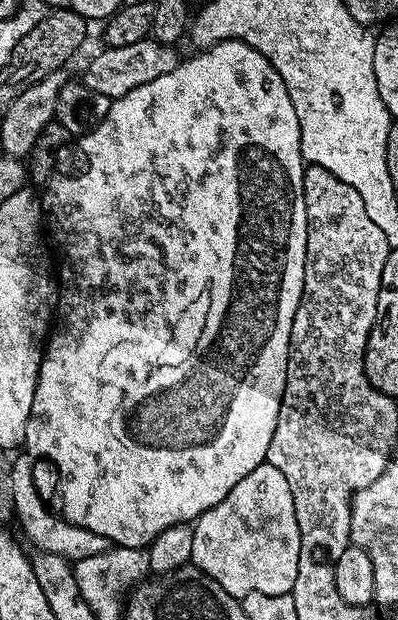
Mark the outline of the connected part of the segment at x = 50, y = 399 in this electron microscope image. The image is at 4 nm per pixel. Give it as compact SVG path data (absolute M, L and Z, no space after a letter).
M227 39L196 54L200 55L192 55L189 59L187 56L180 62L174 69L174 73L166 73L166 77L158 77L155 81L146 81L146 85L138 85L138 89L130 89L130 93L111 100L107 104L108 112L103 112L99 125L93 127L88 134L79 136L80 151L88 162L88 168L81 175L57 174L48 180L42 191L42 215L46 220L46 231L47 234L48 231L52 234L52 239L56 242L56 251L60 254L58 279L62 284L63 294L59 296L54 312L54 330L47 340L44 357L40 361L40 376L34 389L34 405L26 421L26 437L23 446L29 456L37 460L38 458L49 459L60 470L60 495L64 498L63 518L82 529L90 529L90 533L98 533L106 537L109 544L117 547L147 548L148 544L158 537L158 533L179 523L191 524L199 519L202 513L214 509L214 505L218 505L218 501L222 501L222 497L226 497L226 493L230 493L230 489L234 489L234 485L238 485L238 481L242 481L246 473L258 469L258 465L262 465L267 460L270 437L274 437L274 429L278 425L280 402L283 399L284 385L287 381L288 345L293 317L300 305L301 293L304 292L305 247L308 240L308 218L304 201L306 161L302 150L298 113L294 113L294 105L290 101L286 85L278 69L274 69L274 65L270 65L270 61L262 57L258 49L246 45L240 39Z

